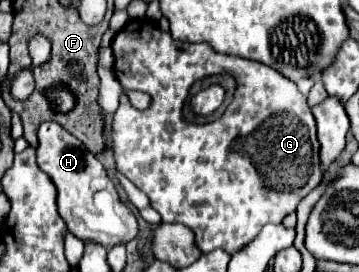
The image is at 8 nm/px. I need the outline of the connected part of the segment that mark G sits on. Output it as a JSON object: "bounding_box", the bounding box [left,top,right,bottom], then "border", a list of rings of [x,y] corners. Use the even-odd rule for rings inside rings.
{"bounding_box":[112,19,322,253],"border":[[[132,19],[122,31],[118,31],[118,35],[112,41],[112,51],[114,51],[114,75],[116,79],[122,83],[124,91],[126,89],[138,89],[144,91],[148,95],[152,95],[152,103],[146,111],[138,111],[130,105],[128,97],[122,95],[120,97],[120,107],[114,115],[114,123],[112,123],[112,149],[114,149],[114,159],[118,165],[118,171],[128,177],[140,191],[144,191],[152,203],[152,207],[162,215],[164,223],[182,223],[186,227],[190,227],[196,235],[196,245],[202,253],[210,253],[212,249],[224,249],[226,253],[236,253],[236,249],[240,249],[240,245],[246,245],[248,241],[252,241],[252,237],[256,237],[256,233],[260,233],[260,229],[266,223],[282,223],[282,219],[296,211],[296,205],[322,181],[322,173],[320,173],[320,143],[316,139],[316,123],[312,117],[312,111],[306,103],[306,97],[298,91],[294,81],[288,81],[286,77],[280,77],[274,69],[268,69],[268,65],[264,67],[258,61],[250,61],[250,59],[240,59],[236,55],[220,55],[212,49],[208,49],[208,45],[200,45],[200,43],[186,43],[186,41],[174,41],[170,37],[168,31],[162,31],[158,27],[156,21],[148,21],[148,19]],[[218,73],[230,73],[236,79],[236,91],[234,91],[234,101],[228,105],[228,109],[224,111],[224,115],[216,121],[204,123],[204,125],[192,125],[186,123],[182,119],[182,105],[189,96],[190,87],[194,82],[201,80],[207,76],[218,75]]]}

